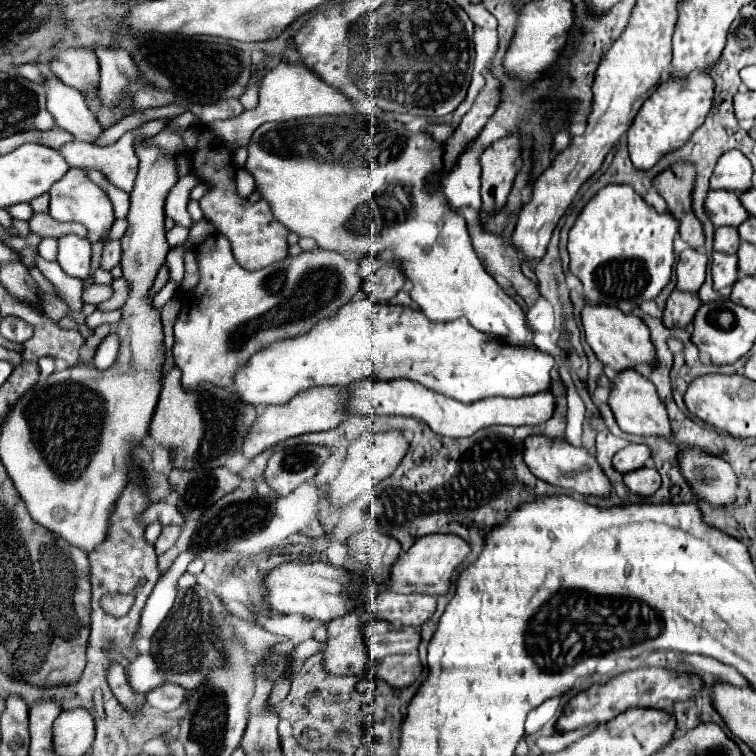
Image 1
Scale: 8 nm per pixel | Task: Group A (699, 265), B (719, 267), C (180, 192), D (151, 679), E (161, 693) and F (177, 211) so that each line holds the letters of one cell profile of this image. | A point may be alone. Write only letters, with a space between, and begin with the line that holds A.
A
B
C F
D
E

